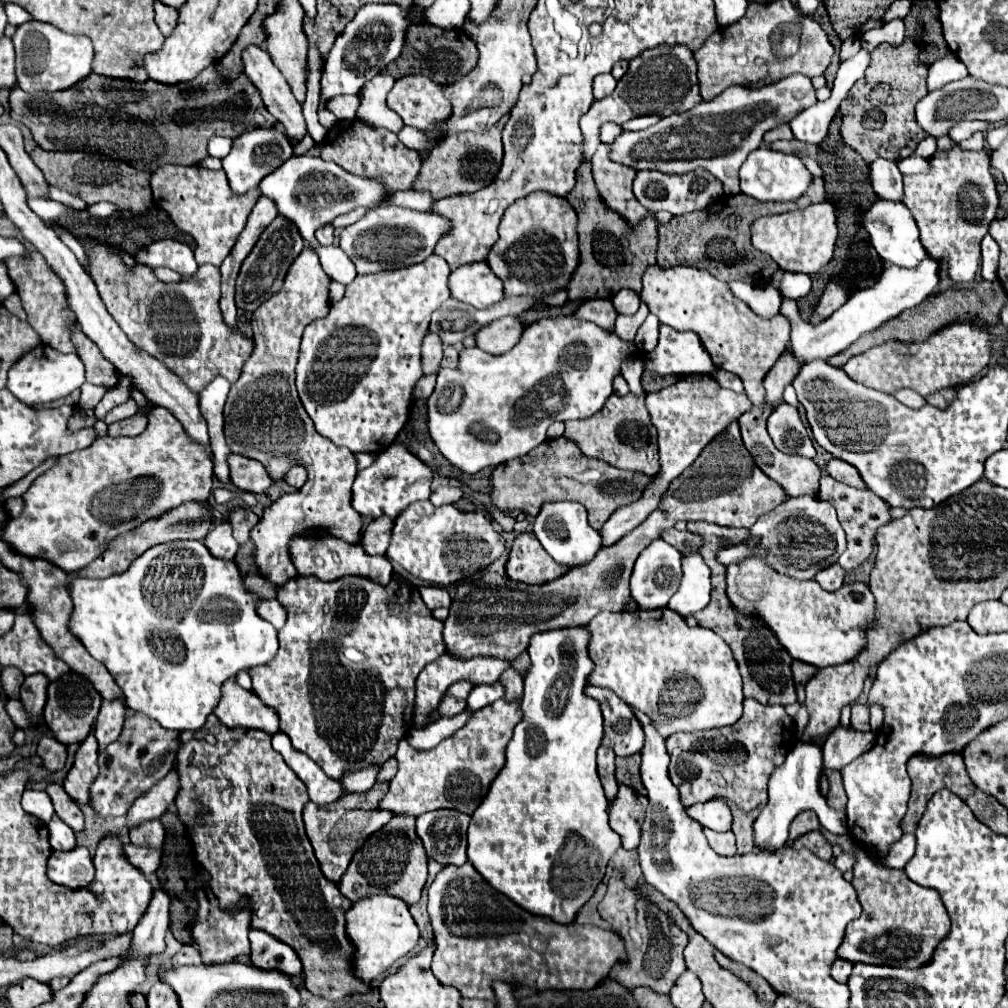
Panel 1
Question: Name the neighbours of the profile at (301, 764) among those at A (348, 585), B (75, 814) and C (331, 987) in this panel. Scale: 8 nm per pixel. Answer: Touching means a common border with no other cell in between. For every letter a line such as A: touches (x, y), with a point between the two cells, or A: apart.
A: touches (308, 756)
B: apart
C: touches (289, 767)

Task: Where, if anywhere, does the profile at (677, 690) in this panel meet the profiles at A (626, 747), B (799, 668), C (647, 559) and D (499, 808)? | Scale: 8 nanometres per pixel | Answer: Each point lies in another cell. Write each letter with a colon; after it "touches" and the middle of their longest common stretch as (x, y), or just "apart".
A: touches (614, 692)
B: apart
C: touches (652, 610)
D: touches (588, 654)

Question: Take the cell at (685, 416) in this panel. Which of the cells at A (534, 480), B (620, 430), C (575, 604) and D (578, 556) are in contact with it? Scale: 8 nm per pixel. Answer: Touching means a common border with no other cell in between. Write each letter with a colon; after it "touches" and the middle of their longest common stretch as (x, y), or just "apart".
A: touches (627, 504)
B: touches (656, 434)
C: touches (668, 485)
D: touches (600, 538)

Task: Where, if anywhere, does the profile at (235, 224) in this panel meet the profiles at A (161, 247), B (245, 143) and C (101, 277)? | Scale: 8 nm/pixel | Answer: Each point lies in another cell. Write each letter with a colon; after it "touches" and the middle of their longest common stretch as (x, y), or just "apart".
A: touches (194, 258)
B: touches (231, 186)
C: touches (210, 263)

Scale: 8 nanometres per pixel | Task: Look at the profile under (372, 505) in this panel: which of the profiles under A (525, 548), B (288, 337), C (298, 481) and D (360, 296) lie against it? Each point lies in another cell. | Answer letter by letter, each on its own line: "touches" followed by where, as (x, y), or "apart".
A: apart
B: touches (352, 495)
C: apart
D: touches (385, 448)

